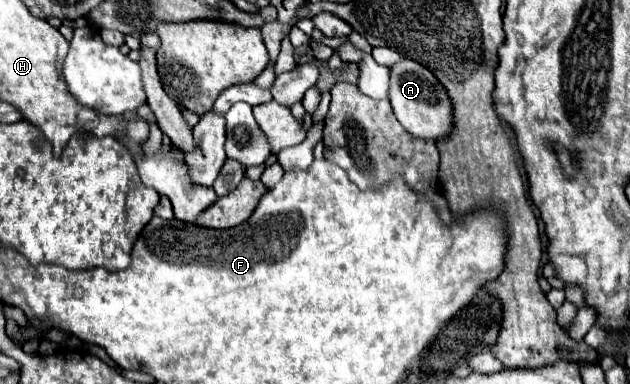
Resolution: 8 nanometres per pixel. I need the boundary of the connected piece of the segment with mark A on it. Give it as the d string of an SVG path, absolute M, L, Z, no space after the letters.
M400 60L390 68L390 94L388 94L394 114L400 124L416 138L440 140L452 130L452 104L444 86L436 76L414 60Z

